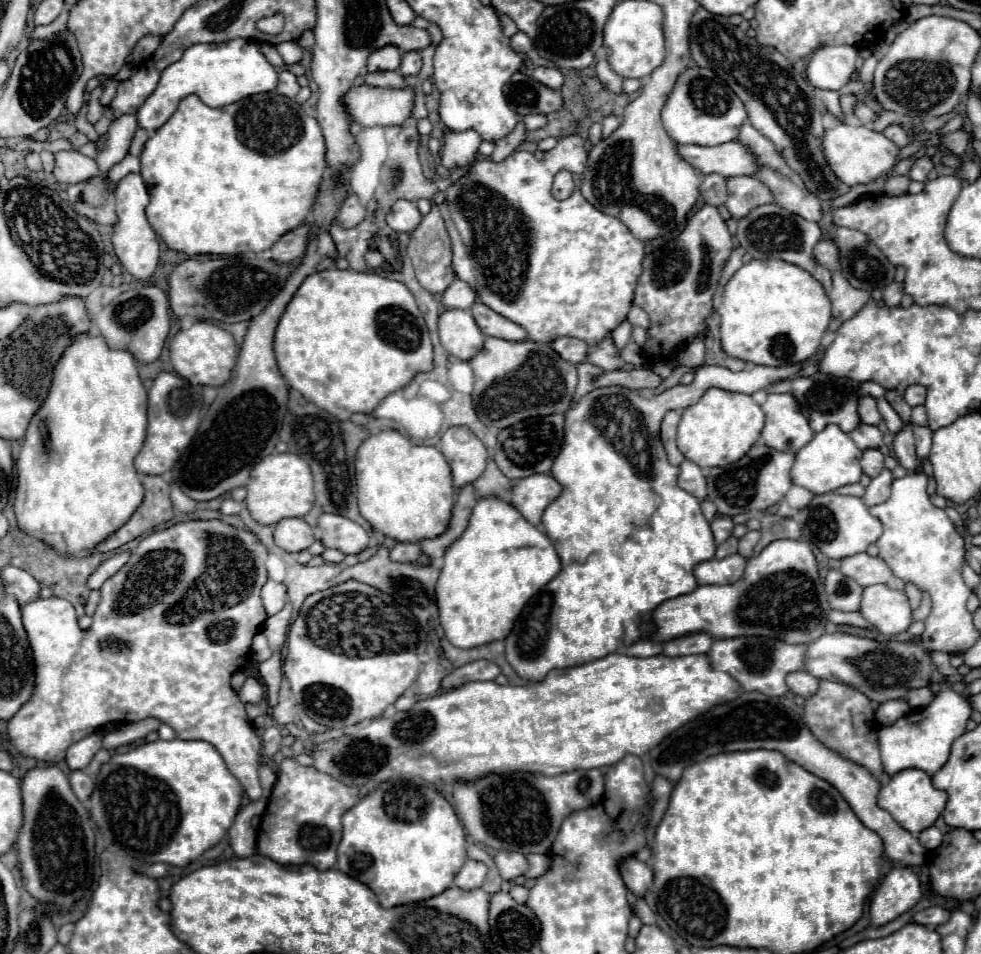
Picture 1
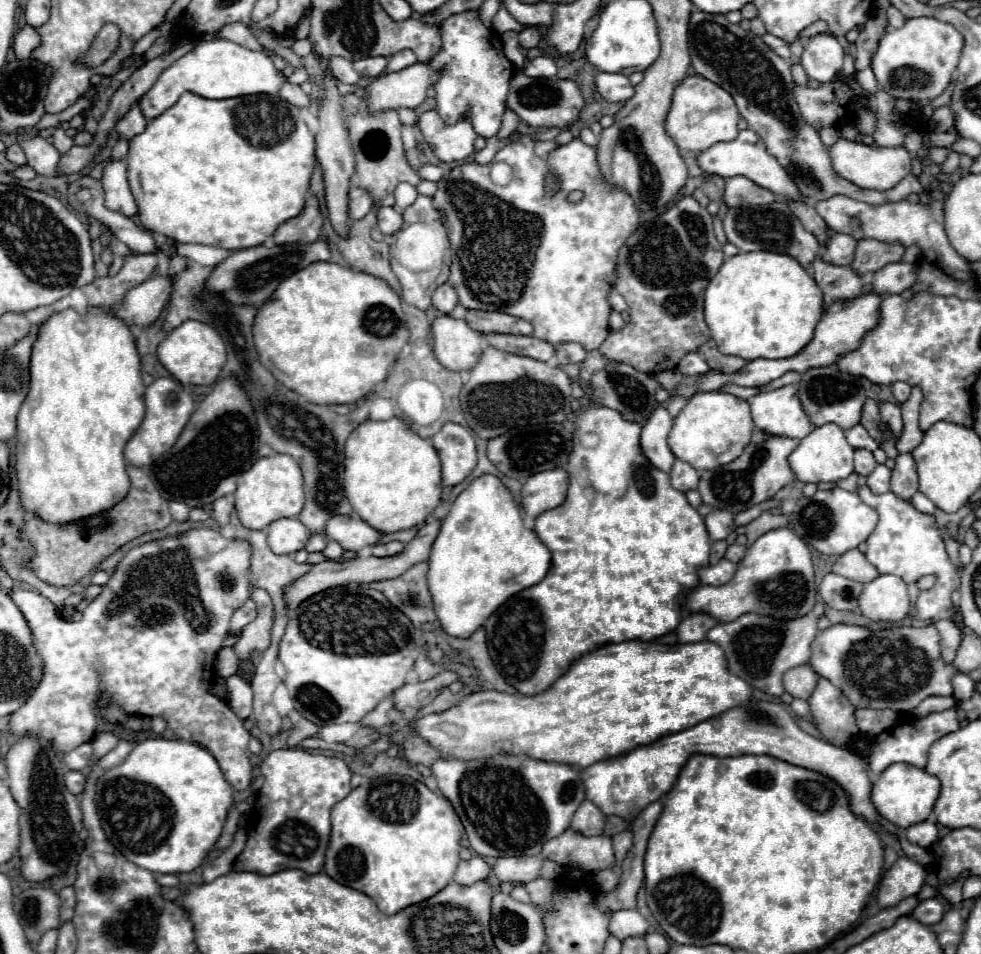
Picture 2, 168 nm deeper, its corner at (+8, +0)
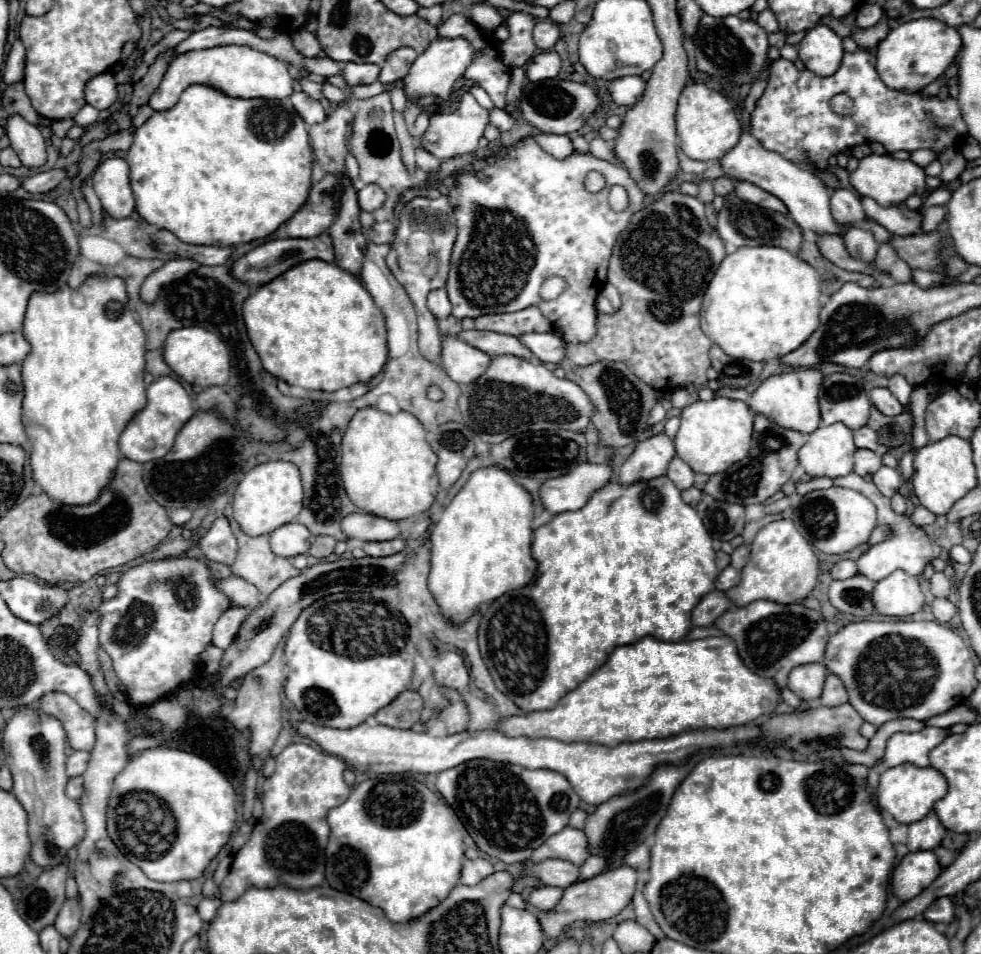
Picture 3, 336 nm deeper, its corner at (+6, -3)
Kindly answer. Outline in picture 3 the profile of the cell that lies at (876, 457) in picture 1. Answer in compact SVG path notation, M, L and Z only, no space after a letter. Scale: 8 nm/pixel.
M857 449L855 451L855 473L859 475L873 475L881 469L881 457L871 449Z

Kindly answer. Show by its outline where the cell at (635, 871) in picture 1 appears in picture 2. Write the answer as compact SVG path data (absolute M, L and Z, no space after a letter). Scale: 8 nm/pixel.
M571 828L555 840L549 840L543 846L541 856L561 866L581 868L585 872L597 872L615 866L615 854L609 836L601 834L589 838Z

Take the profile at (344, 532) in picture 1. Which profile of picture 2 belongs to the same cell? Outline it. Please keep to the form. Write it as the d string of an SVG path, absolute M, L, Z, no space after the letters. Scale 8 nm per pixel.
M331 516L325 526L325 536L339 542L343 550L357 552L375 544L381 538L381 532L357 516Z

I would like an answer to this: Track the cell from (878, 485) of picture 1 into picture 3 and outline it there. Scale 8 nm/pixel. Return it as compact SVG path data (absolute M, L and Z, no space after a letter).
M881 467L875 475L873 475L873 483L877 485L877 489L885 495L885 497L893 497L899 487L901 487L901 473L893 467Z

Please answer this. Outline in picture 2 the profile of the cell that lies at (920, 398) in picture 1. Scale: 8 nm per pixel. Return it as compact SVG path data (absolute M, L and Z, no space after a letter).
M895 382L893 384L893 396L897 398L899 404L903 404L909 398L909 394L911 394L911 386L909 384L905 384L905 382Z

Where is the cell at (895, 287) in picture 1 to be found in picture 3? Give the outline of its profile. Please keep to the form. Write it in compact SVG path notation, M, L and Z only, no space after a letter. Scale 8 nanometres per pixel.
M885 241L885 243L879 245L875 263L877 263L877 267L881 267L881 271L885 271L897 283L911 281L911 267L907 267L907 263L899 259L899 255L897 255L895 247L891 245L891 241Z

